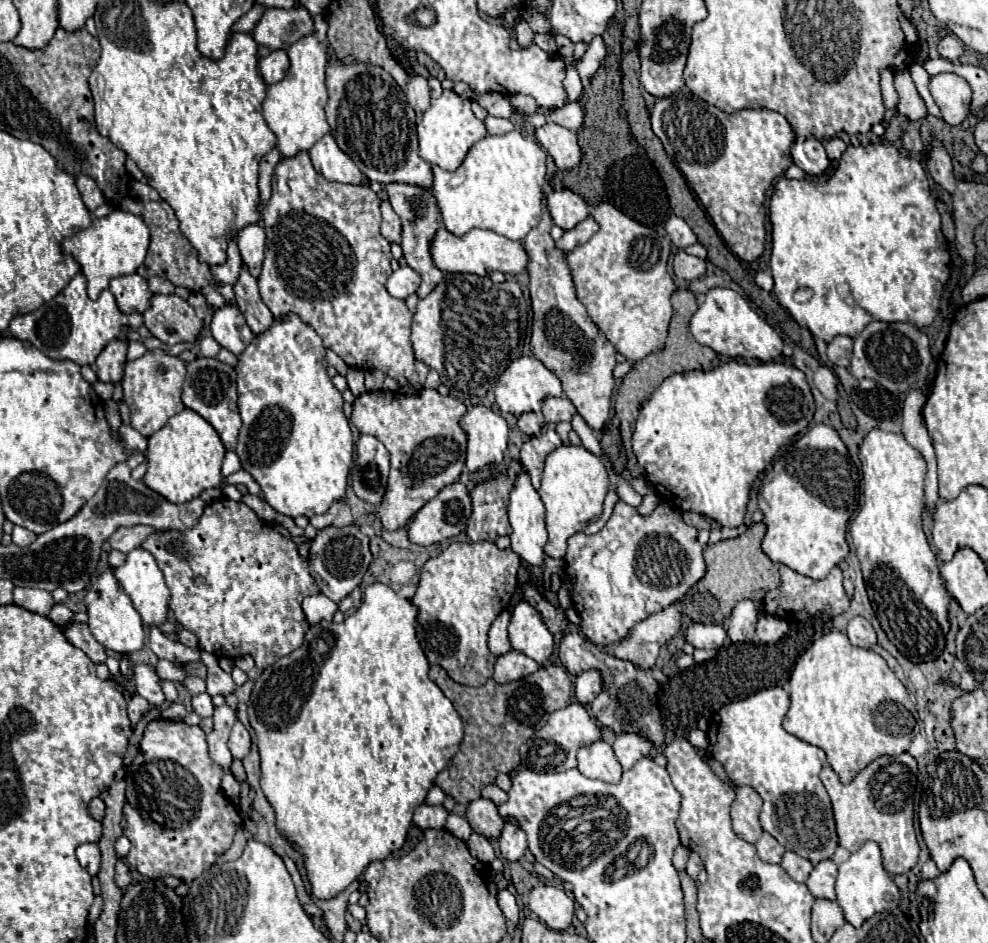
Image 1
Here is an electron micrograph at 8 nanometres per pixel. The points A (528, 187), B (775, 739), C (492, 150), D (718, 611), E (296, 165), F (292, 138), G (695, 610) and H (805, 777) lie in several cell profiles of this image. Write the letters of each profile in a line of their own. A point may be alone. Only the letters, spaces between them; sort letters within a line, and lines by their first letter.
A C
B H
D G
E
F

